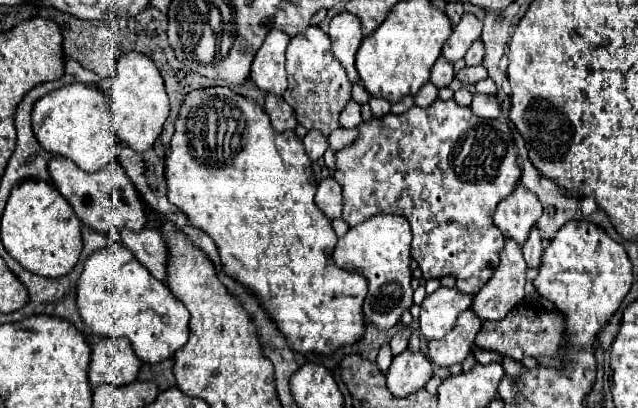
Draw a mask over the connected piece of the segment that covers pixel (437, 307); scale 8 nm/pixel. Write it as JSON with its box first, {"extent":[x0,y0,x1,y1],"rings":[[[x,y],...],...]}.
{"extent":[421,288,473,340],"rings":[[[437,288],[433,294],[427,294],[421,304],[421,334],[429,340],[441,338],[453,328],[457,316],[463,310],[469,310],[473,296],[463,296],[455,288]]]}

